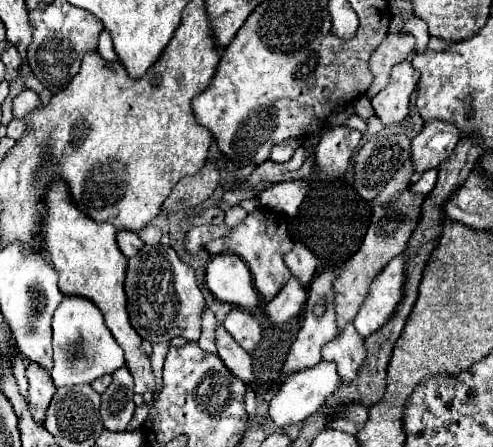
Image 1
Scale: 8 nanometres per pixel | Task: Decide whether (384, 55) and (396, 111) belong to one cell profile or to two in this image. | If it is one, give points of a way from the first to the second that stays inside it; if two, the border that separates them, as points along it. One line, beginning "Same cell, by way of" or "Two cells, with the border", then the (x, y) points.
Two cells, with the border (371, 100), (372, 97), (375, 97), (388, 84), (388, 79), (390, 78), (391, 70), (397, 64), (400, 64), (402, 63), (402, 61), (407, 60)

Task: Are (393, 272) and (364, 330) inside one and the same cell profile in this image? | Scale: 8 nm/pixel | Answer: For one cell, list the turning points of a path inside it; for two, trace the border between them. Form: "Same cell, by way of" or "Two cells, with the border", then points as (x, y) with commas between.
Same cell, by way of (385, 275)

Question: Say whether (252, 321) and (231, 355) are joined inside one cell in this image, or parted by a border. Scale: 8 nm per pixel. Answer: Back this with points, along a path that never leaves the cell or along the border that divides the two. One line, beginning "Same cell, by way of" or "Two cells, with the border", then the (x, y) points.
Two cells, with the border (223, 323), (226, 331), (234, 337), (240, 344), (240, 347), (251, 352)

